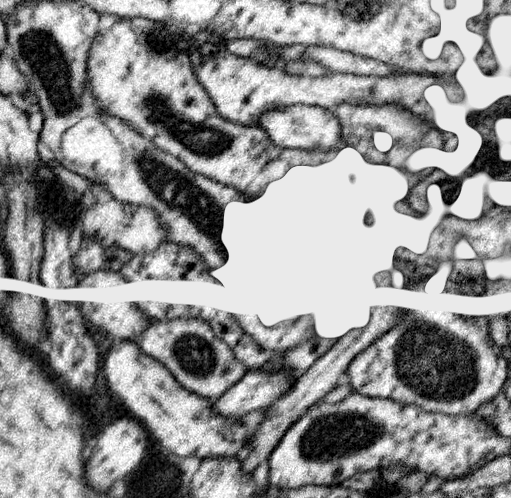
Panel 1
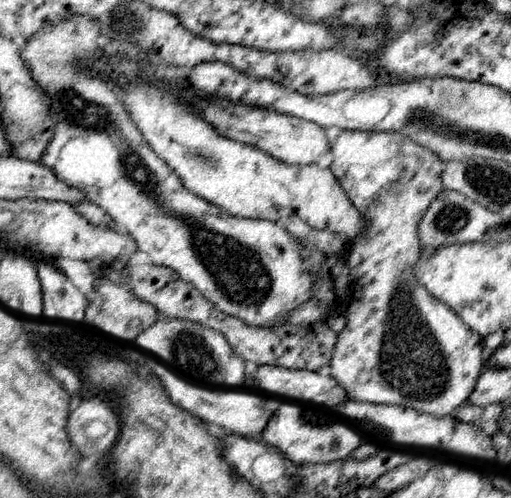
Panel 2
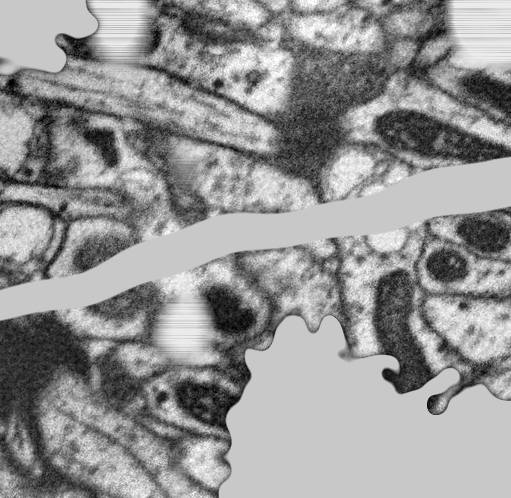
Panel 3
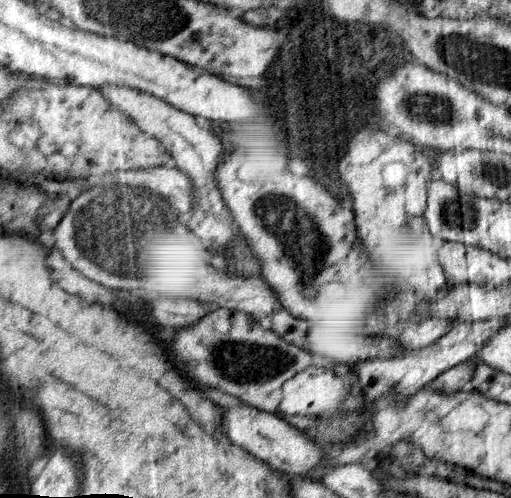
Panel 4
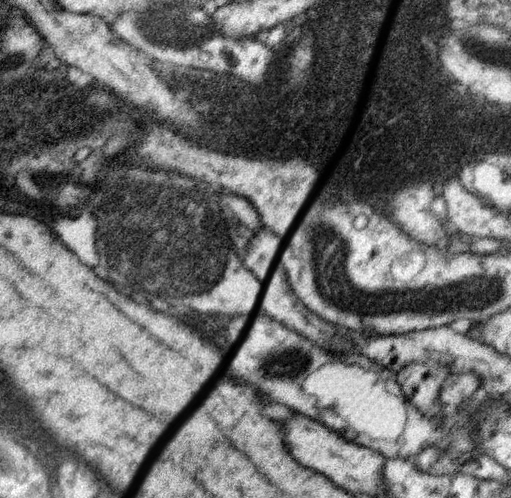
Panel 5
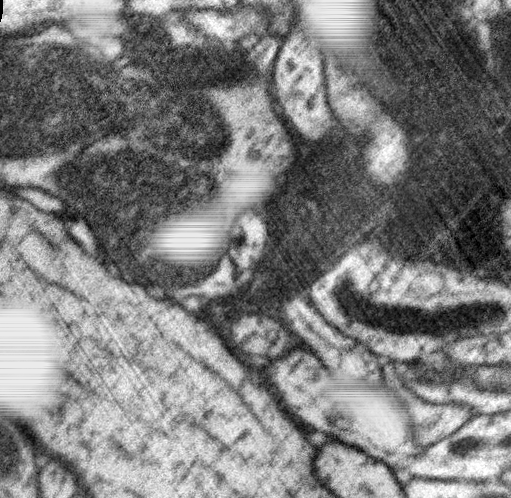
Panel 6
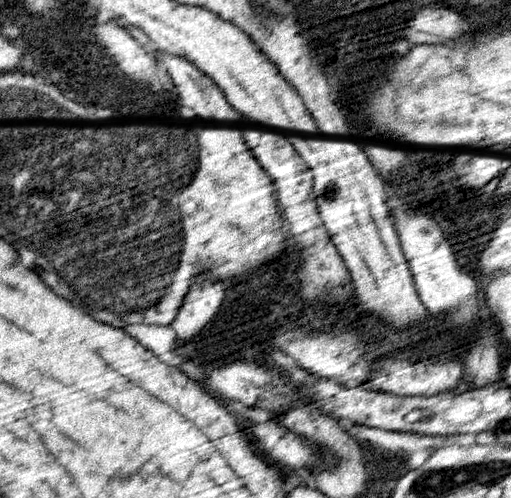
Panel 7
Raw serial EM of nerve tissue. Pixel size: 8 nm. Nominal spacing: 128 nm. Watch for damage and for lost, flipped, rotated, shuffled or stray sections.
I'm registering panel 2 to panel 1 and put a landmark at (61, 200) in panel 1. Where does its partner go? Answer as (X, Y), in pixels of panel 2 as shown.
(54, 215)

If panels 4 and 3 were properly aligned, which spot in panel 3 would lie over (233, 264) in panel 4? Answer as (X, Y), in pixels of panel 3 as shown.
(227, 320)

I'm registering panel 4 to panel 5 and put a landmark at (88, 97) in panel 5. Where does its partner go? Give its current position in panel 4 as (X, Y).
(58, 82)

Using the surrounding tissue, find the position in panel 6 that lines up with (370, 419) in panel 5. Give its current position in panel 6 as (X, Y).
(376, 435)

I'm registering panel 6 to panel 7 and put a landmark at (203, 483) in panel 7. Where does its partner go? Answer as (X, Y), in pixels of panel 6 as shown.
(250, 446)

